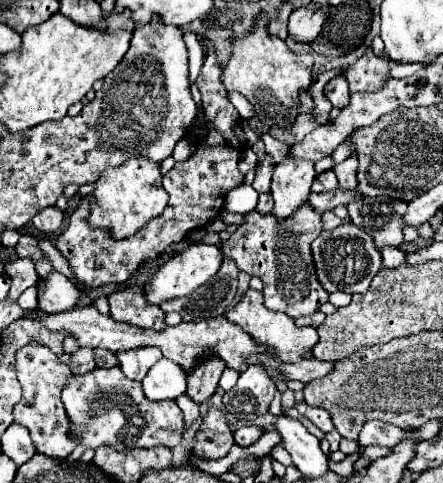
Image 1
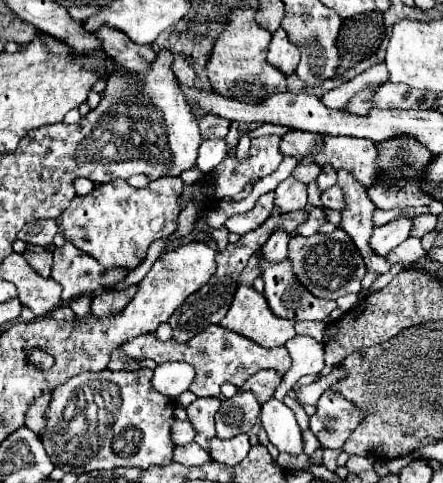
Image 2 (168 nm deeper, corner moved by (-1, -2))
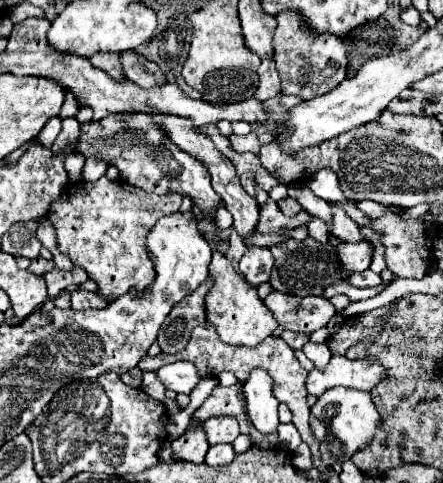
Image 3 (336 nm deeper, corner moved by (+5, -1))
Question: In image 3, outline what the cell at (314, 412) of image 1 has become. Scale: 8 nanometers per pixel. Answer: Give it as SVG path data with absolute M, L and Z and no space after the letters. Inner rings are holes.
M332 387L324 395L320 395L316 405L312 407L310 429L314 439L318 441L322 461L326 465L334 465L334 463L342 463L350 459L356 449L364 447L372 439L380 423L378 417L380 415L372 403L372 397L366 391L356 391L348 387Z

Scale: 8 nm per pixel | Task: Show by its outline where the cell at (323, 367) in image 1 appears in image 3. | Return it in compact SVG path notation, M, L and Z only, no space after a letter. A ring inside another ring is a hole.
M234 383L230 387L216 387L212 395L206 399L206 403L194 413L196 423L204 423L208 417L214 415L234 415L242 421L242 433L246 433L250 427L246 423L244 411L246 411L246 395L242 383Z

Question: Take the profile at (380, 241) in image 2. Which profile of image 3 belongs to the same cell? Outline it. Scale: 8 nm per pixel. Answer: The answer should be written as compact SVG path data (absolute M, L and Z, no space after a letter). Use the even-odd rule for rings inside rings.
M362 239L358 243L340 243L338 251L340 259L344 259L344 269L348 275L352 271L364 271L372 263L372 243L368 239Z

